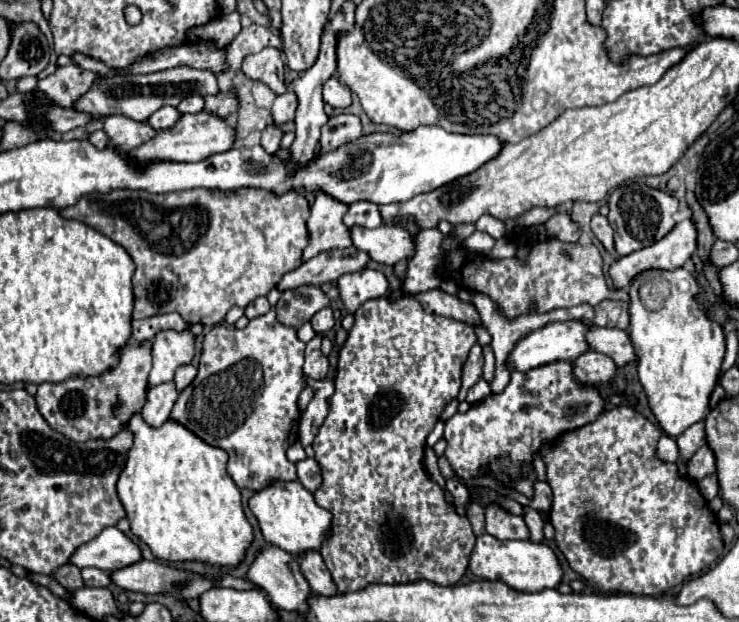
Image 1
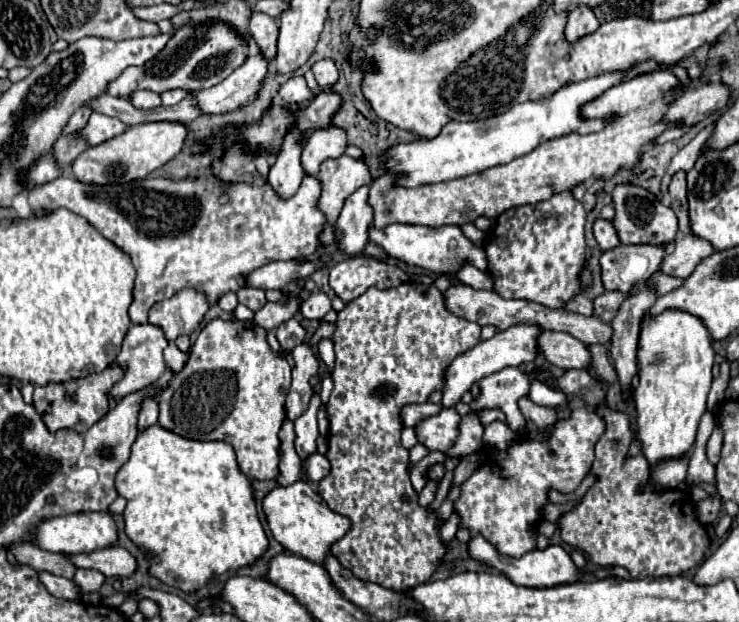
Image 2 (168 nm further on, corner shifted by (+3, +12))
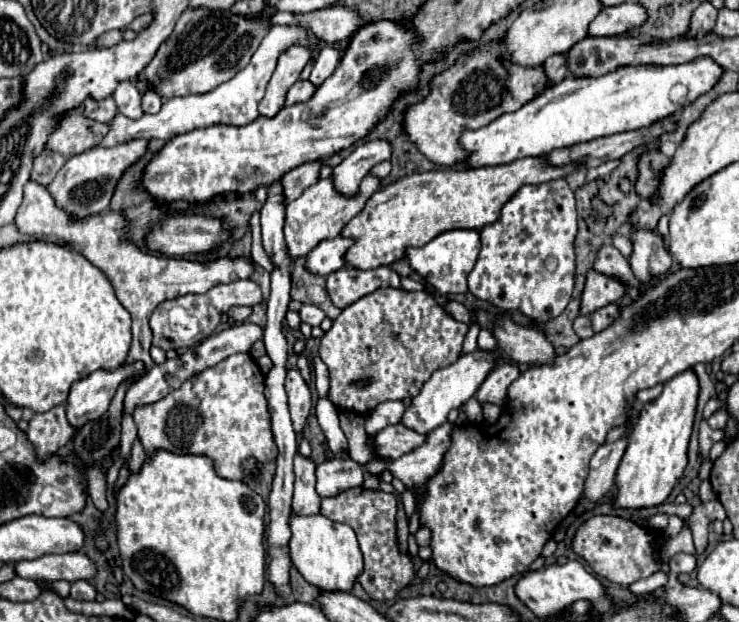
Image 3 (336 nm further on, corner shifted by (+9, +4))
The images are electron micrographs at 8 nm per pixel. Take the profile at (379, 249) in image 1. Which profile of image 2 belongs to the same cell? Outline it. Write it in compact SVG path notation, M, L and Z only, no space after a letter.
M390 224L384 230L370 226L368 230L370 242L384 248L388 256L402 260L406 264L430 270L434 274L454 274L464 262L474 264L480 270L488 270L488 260L484 260L484 250L474 246L458 226L440 226L440 228L424 228L414 224Z

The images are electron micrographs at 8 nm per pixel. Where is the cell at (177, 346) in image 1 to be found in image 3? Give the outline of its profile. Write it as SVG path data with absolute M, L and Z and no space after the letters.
M142 362L122 364L114 372L98 370L74 382L66 400L66 418L70 420L70 424L74 424L74 428L82 428L86 422L100 418L106 412L120 382L142 374L142 370Z

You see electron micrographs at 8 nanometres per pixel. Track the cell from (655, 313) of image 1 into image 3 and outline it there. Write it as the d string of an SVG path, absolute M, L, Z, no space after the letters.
M686 370L668 380L656 400L642 406L640 416L632 426L624 458L616 470L614 508L640 510L666 502L674 484L678 482L688 464L686 450L692 432L698 390L700 386L696 374L692 370Z

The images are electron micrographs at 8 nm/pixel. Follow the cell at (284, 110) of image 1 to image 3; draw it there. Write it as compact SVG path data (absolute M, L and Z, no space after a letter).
M298 80L298 82L288 90L286 106L298 104L298 102L306 102L314 92L316 92L316 86L310 84L310 80Z

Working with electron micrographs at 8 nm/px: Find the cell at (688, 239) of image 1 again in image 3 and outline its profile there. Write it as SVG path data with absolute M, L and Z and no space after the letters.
M590 270L586 274L586 286L582 292L580 314L592 314L598 308L604 308L606 304L618 302L624 296L624 292L626 292L626 286L622 282L616 282L610 276Z

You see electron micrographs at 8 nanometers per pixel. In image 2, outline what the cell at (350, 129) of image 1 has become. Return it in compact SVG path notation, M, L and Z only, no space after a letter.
M330 124L328 128L318 128L314 130L306 146L302 150L302 166L306 174L318 176L318 168L326 158L338 158L344 154L348 146L348 138L344 136L344 128Z

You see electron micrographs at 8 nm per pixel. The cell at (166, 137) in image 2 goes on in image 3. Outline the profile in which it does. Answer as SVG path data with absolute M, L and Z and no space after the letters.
M132 140L128 144L118 144L112 148L96 146L78 156L72 156L60 168L56 178L46 186L46 190L52 194L58 208L62 208L70 218L82 220L86 216L100 214L102 210L108 208L116 182L120 180L122 172L146 152L146 144L148 144L146 140Z

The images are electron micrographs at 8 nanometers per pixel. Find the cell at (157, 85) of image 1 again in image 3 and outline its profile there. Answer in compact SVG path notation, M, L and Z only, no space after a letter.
M266 4L262 20L246 20L246 16L238 16L230 10L212 12L208 8L186 8L170 38L158 48L154 60L140 76L154 82L154 90L162 98L206 94L234 78L234 74L250 62L262 38L272 28L270 16L274 16L274 12L276 8Z

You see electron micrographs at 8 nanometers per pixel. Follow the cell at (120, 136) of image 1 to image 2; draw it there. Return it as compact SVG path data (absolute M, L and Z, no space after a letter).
M92 112L88 124L80 130L80 134L90 142L90 146L98 146L98 144L122 134L126 128L128 126L118 118L112 118L112 116L100 114L100 112Z

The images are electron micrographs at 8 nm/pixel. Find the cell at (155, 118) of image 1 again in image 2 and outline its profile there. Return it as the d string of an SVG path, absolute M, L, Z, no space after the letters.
M138 90L138 92L132 94L132 104L134 104L136 108L146 108L146 110L150 110L150 108L160 106L162 100L160 100L160 94L154 94L154 92L148 92L148 90Z

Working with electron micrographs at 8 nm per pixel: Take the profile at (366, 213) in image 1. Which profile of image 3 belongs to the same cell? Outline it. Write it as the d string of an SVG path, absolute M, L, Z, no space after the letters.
M336 236L332 240L322 240L314 250L306 256L306 270L318 276L328 276L346 266L344 252L354 244L354 240Z

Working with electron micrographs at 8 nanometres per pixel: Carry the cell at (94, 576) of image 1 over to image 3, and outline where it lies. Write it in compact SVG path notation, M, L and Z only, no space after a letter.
M76 580L76 582L72 582L70 598L74 598L74 600L94 600L96 588L86 580Z

